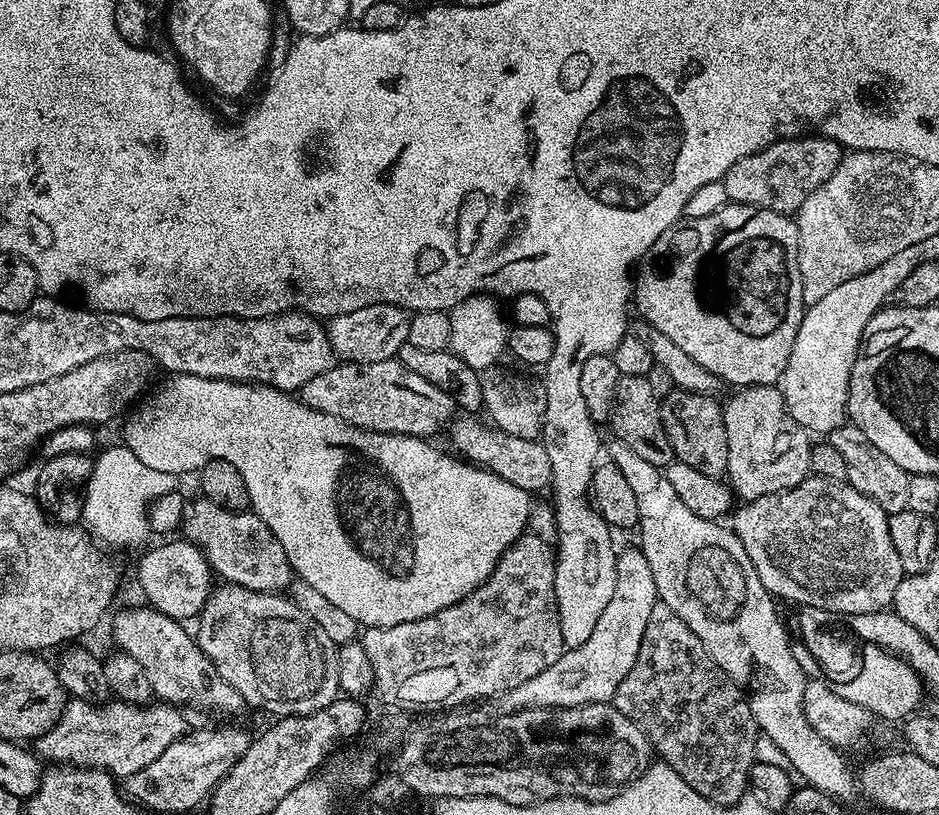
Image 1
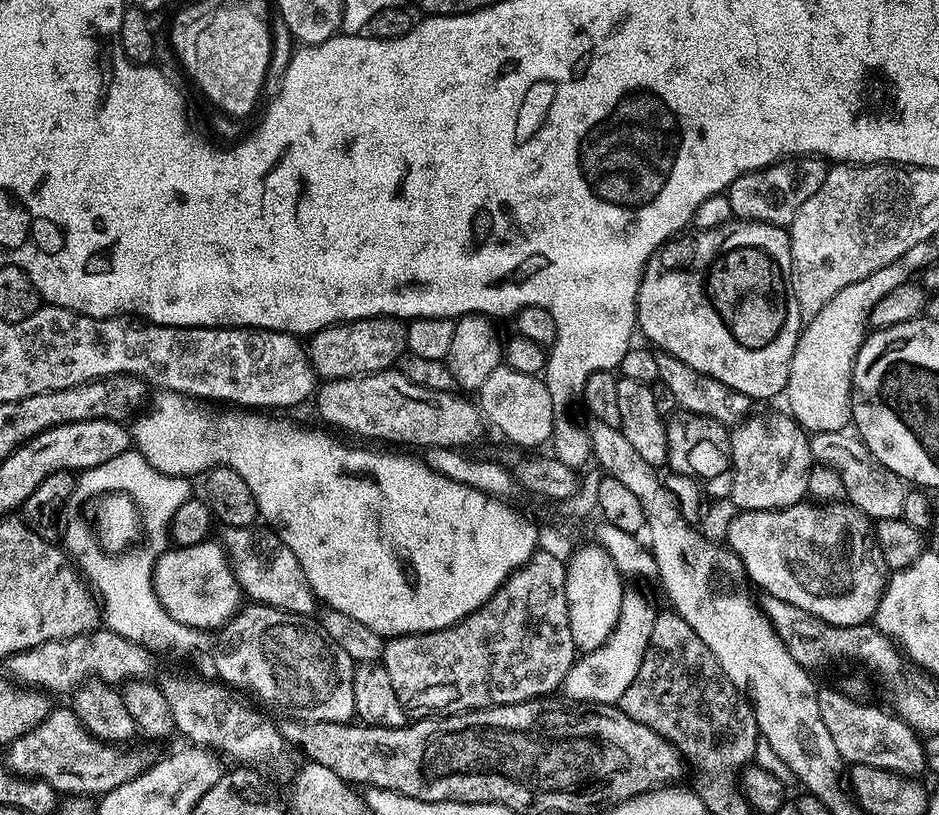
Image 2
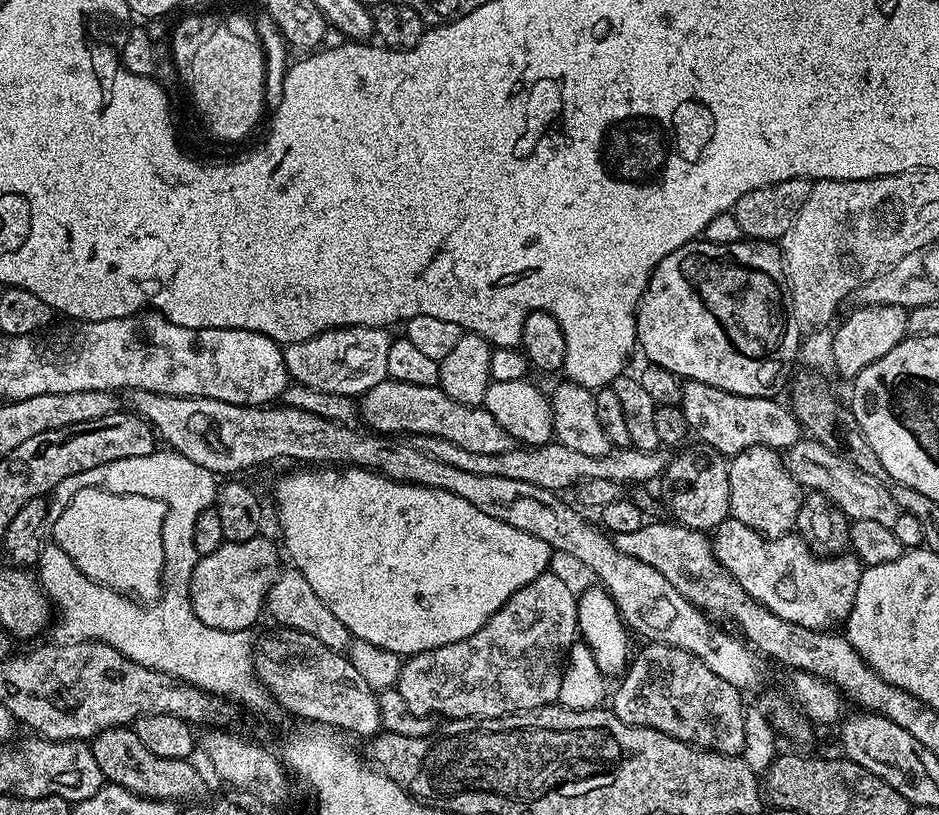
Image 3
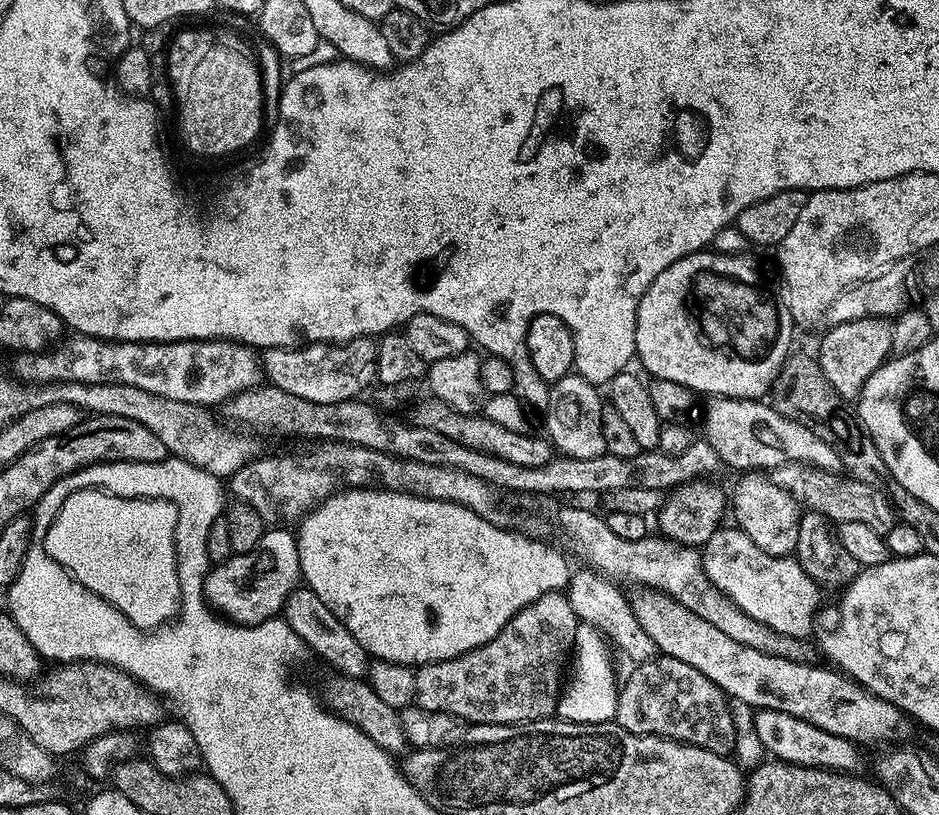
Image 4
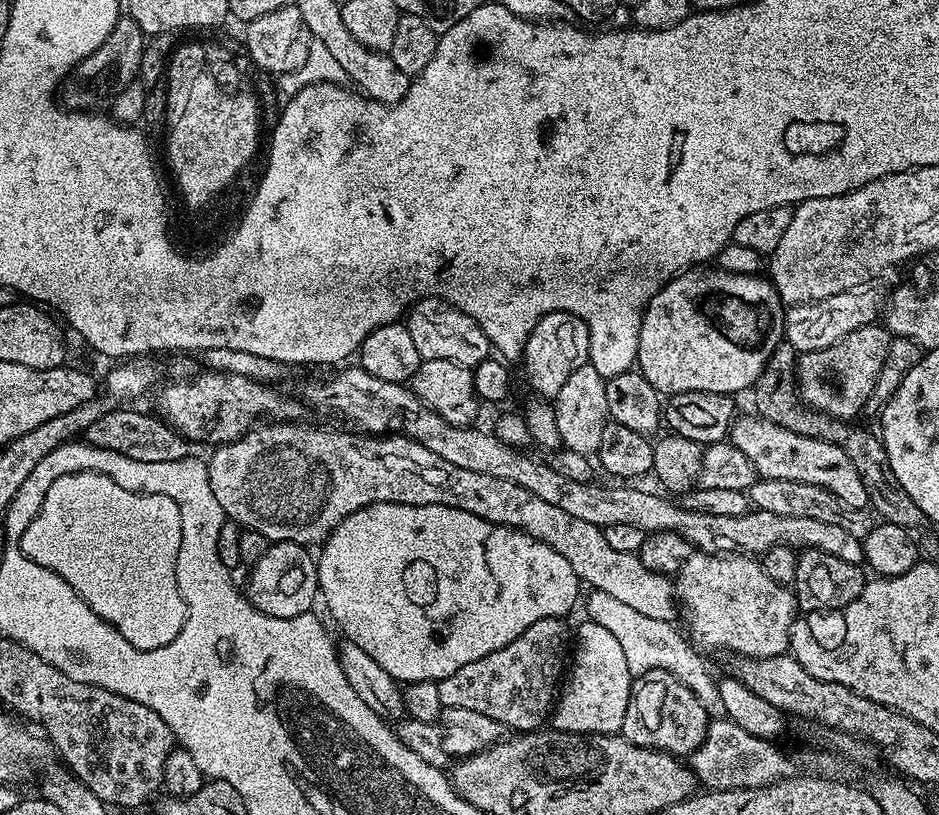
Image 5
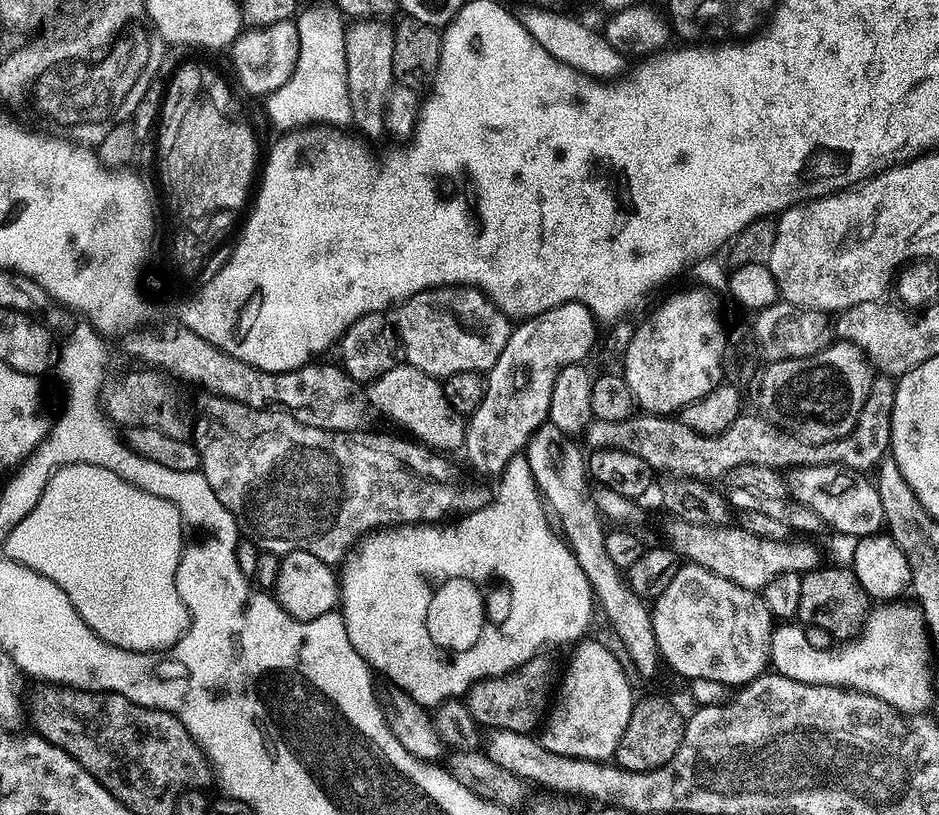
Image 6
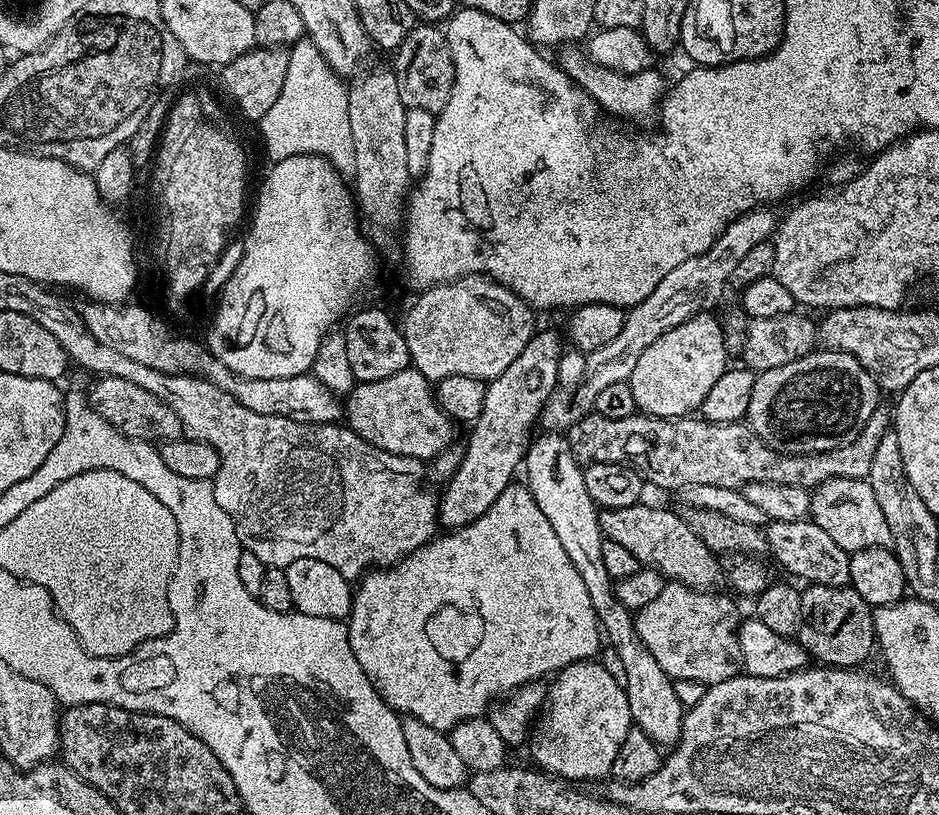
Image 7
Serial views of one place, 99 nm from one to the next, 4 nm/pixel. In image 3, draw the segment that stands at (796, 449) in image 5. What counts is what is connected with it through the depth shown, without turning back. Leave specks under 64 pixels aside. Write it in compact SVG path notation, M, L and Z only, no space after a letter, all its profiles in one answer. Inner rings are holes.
M684 380L684 393L679 406L685 412L691 431L707 447L721 452L726 458L740 455L748 448L774 448L787 450L802 438L799 420L791 407L784 408L776 398L743 396L722 390L718 386L703 384L697 380Z

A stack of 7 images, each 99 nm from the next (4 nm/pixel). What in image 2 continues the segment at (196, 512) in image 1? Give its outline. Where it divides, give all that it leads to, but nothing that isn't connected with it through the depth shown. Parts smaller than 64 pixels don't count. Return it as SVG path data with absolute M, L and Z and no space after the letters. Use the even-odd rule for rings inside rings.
M264 526L230 528L223 534L222 543L232 561L232 569L236 571L236 581L249 601L269 604L299 616L312 616L315 613L315 608L318 608L316 595L310 582L306 582L306 574L298 558L294 558L294 550L282 542L279 534Z

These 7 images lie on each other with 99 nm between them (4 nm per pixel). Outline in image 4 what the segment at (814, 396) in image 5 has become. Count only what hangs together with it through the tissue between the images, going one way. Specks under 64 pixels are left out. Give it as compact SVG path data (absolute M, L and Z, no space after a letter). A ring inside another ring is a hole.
M867 316L858 318L858 322L831 325L827 331L820 340L820 369L830 382L830 386L834 386L834 390L844 401L855 401L864 389L870 374L874 374L874 370L881 368L885 360L893 355L892 320Z

